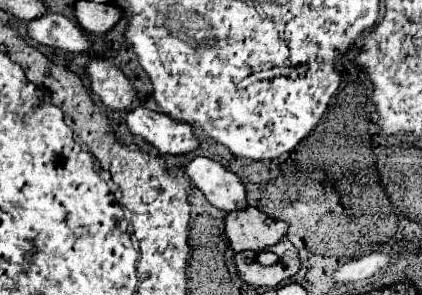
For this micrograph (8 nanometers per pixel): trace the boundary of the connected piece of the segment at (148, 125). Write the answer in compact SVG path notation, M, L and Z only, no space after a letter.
M136 107L134 111L128 111L126 127L132 135L142 137L162 153L180 155L190 153L198 147L198 139L194 137L188 123L180 123L164 113L146 107Z

